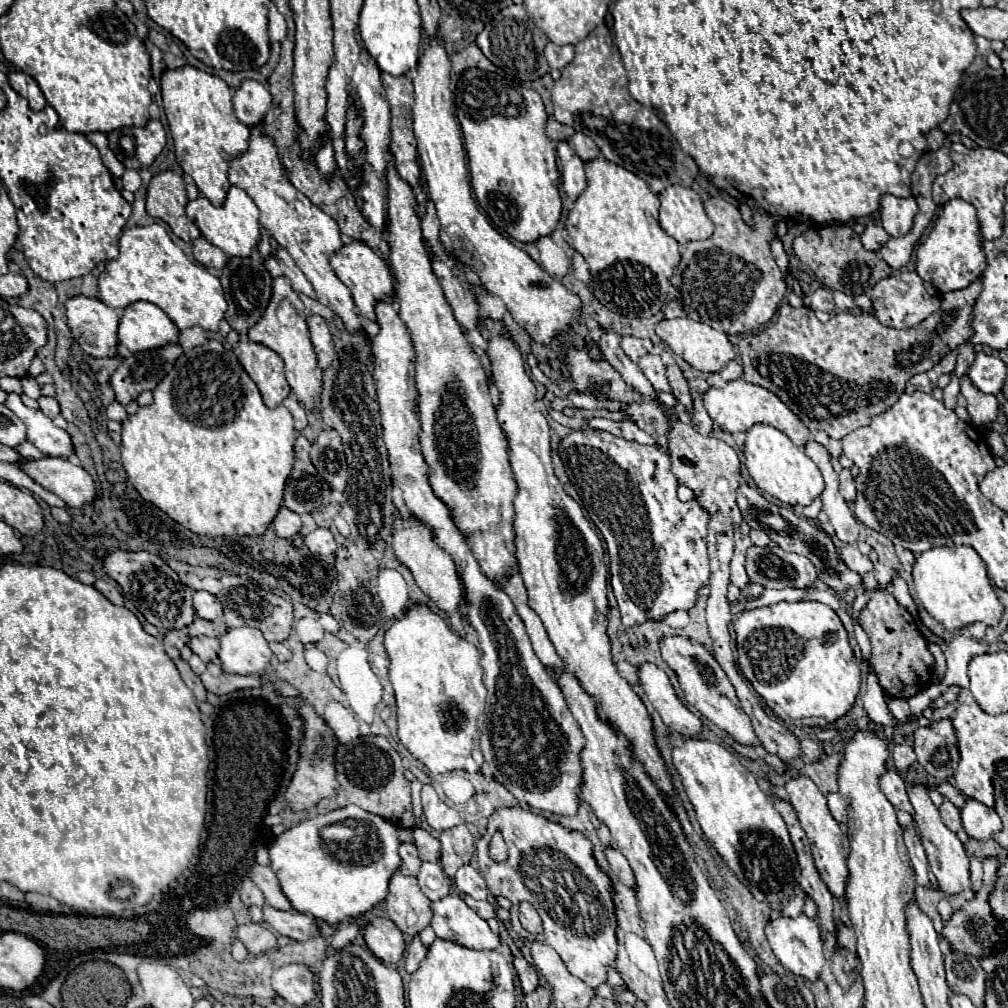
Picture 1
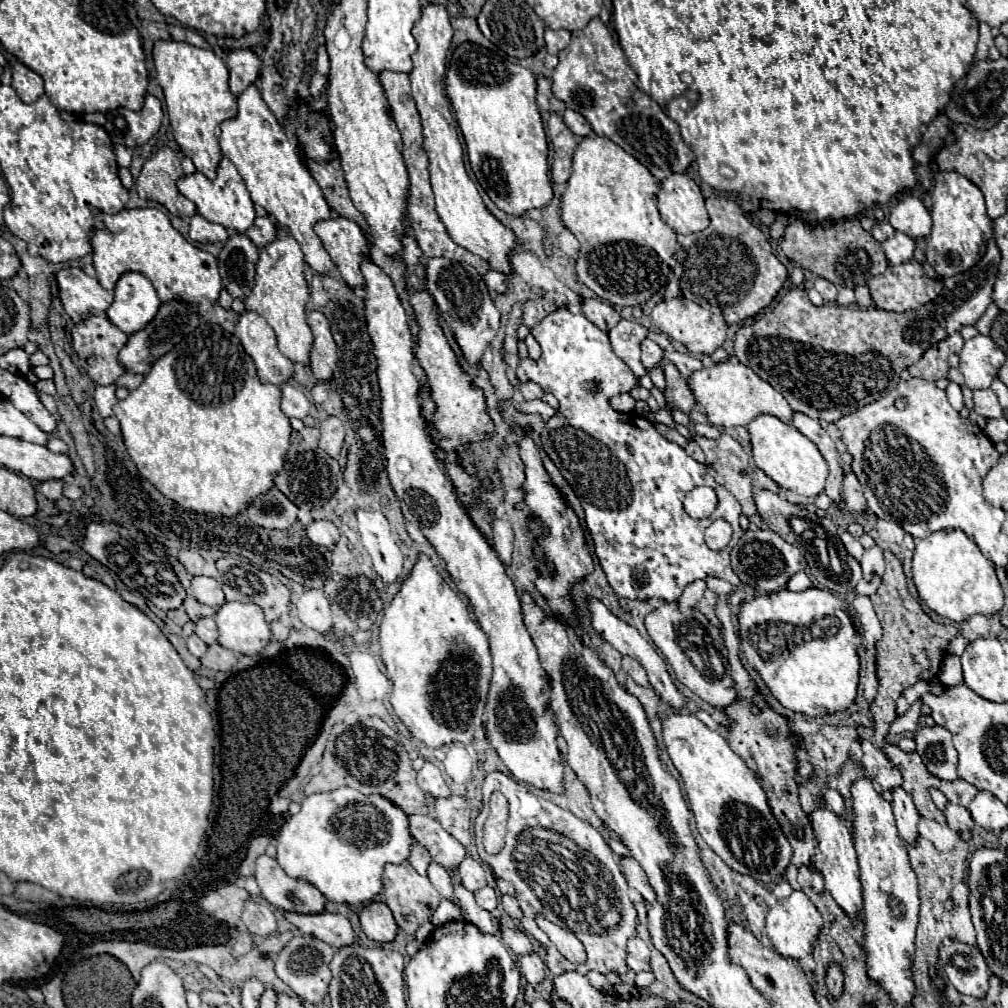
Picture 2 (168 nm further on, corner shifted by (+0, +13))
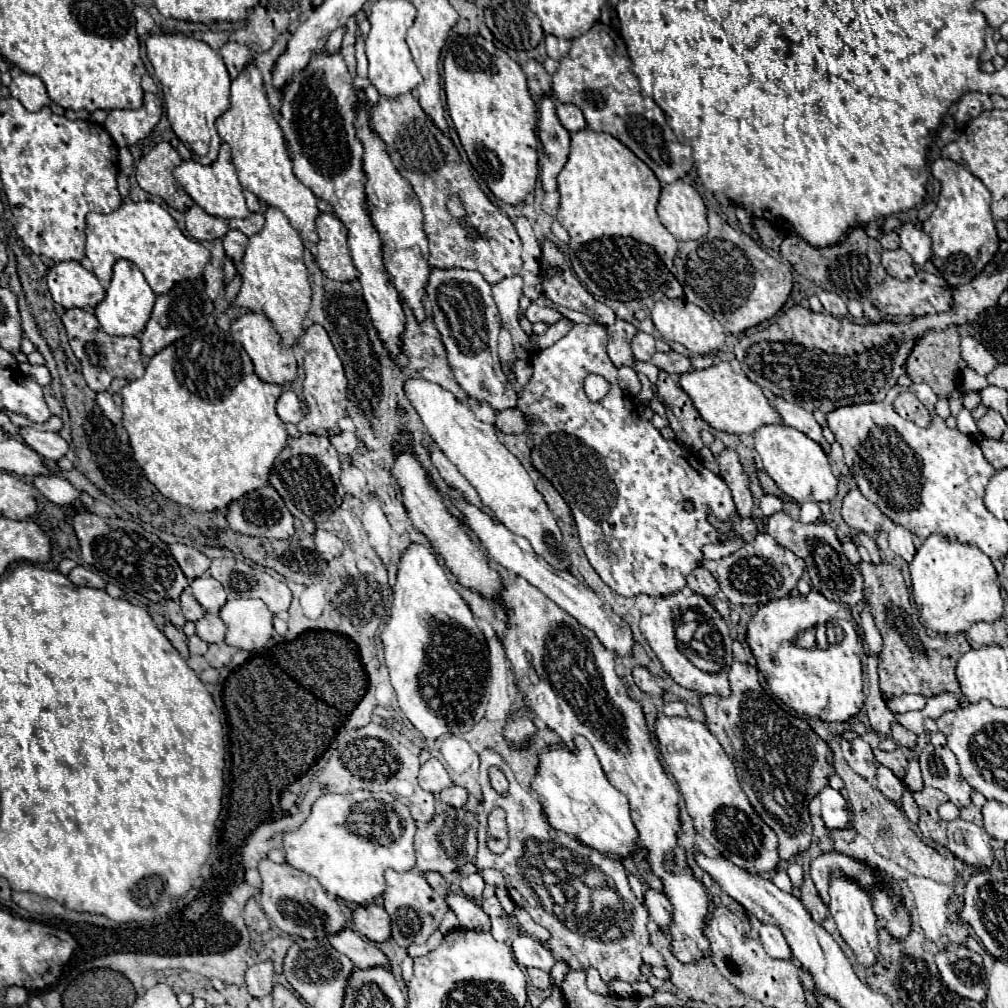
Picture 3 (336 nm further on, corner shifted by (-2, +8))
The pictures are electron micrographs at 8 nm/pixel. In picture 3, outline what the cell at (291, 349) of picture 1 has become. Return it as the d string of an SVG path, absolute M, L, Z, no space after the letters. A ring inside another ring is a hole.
M267 207L263 215L265 225L259 233L249 237L249 245L241 259L243 285L233 305L265 313L273 321L277 333L281 333L283 343L293 345L303 333L303 319L311 305L311 285L303 265L303 241L279 209Z

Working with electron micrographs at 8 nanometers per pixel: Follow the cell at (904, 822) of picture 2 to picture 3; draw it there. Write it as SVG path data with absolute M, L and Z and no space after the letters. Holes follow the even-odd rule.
M877 765L877 775L875 775L875 779L877 779L879 791L881 791L889 801L893 801L895 805L899 805L905 787L903 787L903 783L893 775L893 771L887 769L887 767L883 767L883 765Z

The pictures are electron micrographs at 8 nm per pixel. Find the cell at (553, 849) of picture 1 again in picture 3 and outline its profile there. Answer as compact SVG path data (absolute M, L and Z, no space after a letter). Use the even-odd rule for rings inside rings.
M483 749L479 759L481 759L479 783L481 783L481 789L483 789L483 801L481 801L479 815L477 815L479 817L479 851L477 851L477 857L475 857L475 865L479 869L491 867L491 869L497 869L497 871L503 873L505 883L507 883L507 891L509 891L509 897L513 899L513 903L517 907L525 909L533 917L535 923L543 925L551 933L551 939L545 943L545 947L553 953L555 959L565 959L571 965L571 969L595 967L605 983L609 983L613 979L623 979L627 983L635 983L639 979L641 967L643 967L641 949L643 949L643 945L649 943L649 933L645 929L649 915L647 915L647 909L643 907L643 903L639 903L637 897L631 893L623 863L619 859L611 859L611 857L579 843L577 839L569 837L563 831L553 829L545 821L545 815L543 815L539 801L515 781L513 771L509 769L505 759L495 749ZM491 765L501 767L505 777L509 779L509 793L505 797L497 795L495 789L491 787L491 783L489 783L487 771L489 771ZM495 807L501 807L505 811L505 821L507 821L507 827L509 827L509 849L503 855L495 855L495 853L487 851L487 817L489 817L491 809L495 809ZM579 887L585 887L591 893L589 913L581 913L577 909Z

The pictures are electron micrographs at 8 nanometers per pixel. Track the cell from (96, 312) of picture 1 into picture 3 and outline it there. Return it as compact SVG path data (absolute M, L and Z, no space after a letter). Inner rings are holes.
M77 261L53 263L47 273L47 285L55 303L65 309L93 309L105 297L105 289L99 279Z

